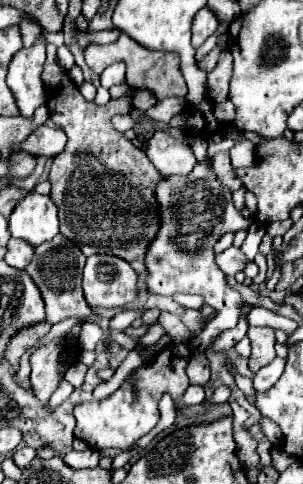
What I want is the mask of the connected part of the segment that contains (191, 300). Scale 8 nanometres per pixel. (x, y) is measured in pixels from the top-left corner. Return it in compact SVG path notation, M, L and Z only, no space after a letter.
M176 293L173 298L177 298L177 302L182 302L182 305L190 309L200 309L203 306L204 299L200 295L187 295Z

